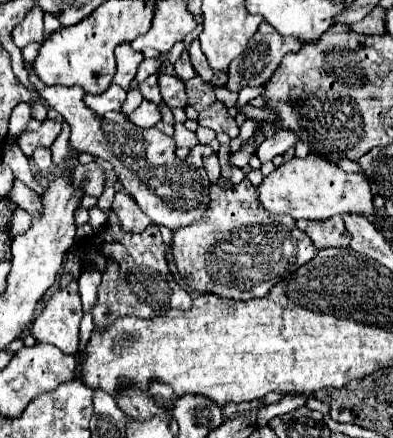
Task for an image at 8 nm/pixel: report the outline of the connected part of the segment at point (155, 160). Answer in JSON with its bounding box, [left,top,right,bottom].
[25,63,209,229]

